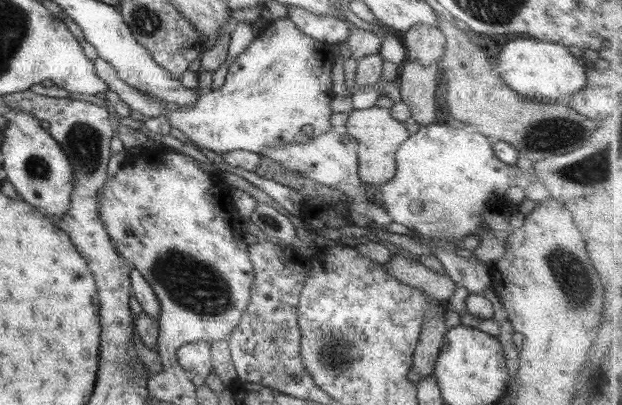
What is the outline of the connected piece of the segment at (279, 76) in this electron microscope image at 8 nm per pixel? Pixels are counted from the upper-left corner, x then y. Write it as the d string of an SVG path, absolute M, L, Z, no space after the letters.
M288 17L274 19L230 63L222 88L198 95L194 107L188 111L181 111L180 107L175 109L168 115L168 122L192 142L220 155L233 150L260 154L271 144L306 144L333 128L330 102L336 96L331 78L335 59L329 44L309 38Z

